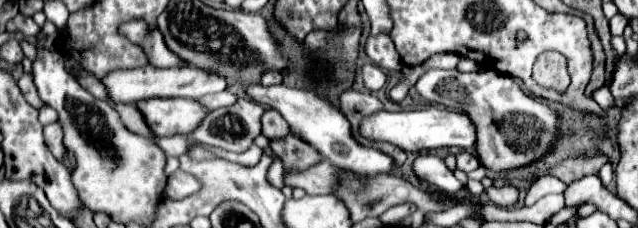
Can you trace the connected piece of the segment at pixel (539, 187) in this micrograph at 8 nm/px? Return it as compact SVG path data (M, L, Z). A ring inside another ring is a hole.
M542 176L538 178L528 190L526 190L526 198L524 198L524 206L532 206L538 198L550 194L550 192L564 192L566 184L560 182L554 176Z

